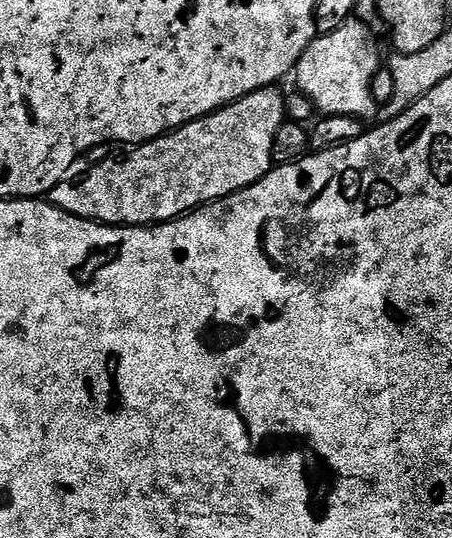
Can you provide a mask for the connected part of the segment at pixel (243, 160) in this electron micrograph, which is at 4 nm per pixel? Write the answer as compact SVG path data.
M276 86L259 88L257 92L246 94L241 100L219 108L209 116L165 132L156 140L145 140L143 144L129 147L125 156L108 156L98 161L81 180L65 178L55 184L50 193L50 203L83 220L117 226L151 226L175 220L177 216L211 204L213 200L221 200L224 196L240 192L261 180L274 167L274 134L278 134L278 126L282 126L286 119L285 93L279 90Z

